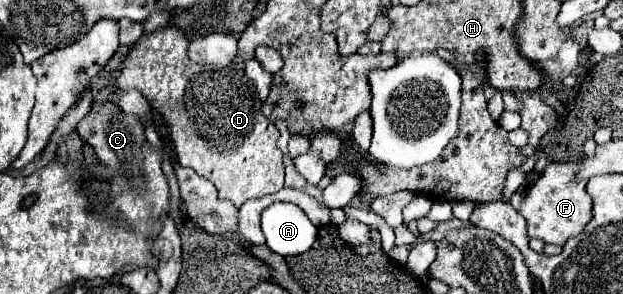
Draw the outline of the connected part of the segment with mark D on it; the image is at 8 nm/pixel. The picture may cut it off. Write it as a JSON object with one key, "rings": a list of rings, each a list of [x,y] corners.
{"rings":[[[174,27],[156,29],[150,35],[140,37],[124,59],[118,87],[124,91],[136,89],[148,99],[148,103],[166,119],[166,125],[170,127],[170,139],[180,165],[190,167],[198,175],[210,179],[216,185],[220,199],[228,199],[240,207],[248,199],[266,197],[280,191],[284,187],[282,151],[276,147],[280,131],[268,117],[264,117],[262,101],[258,99],[254,83],[244,71],[232,69],[232,65],[226,69],[210,69],[190,61],[188,45],[190,41],[186,41],[186,37],[182,37],[182,33],[178,33]]]}

